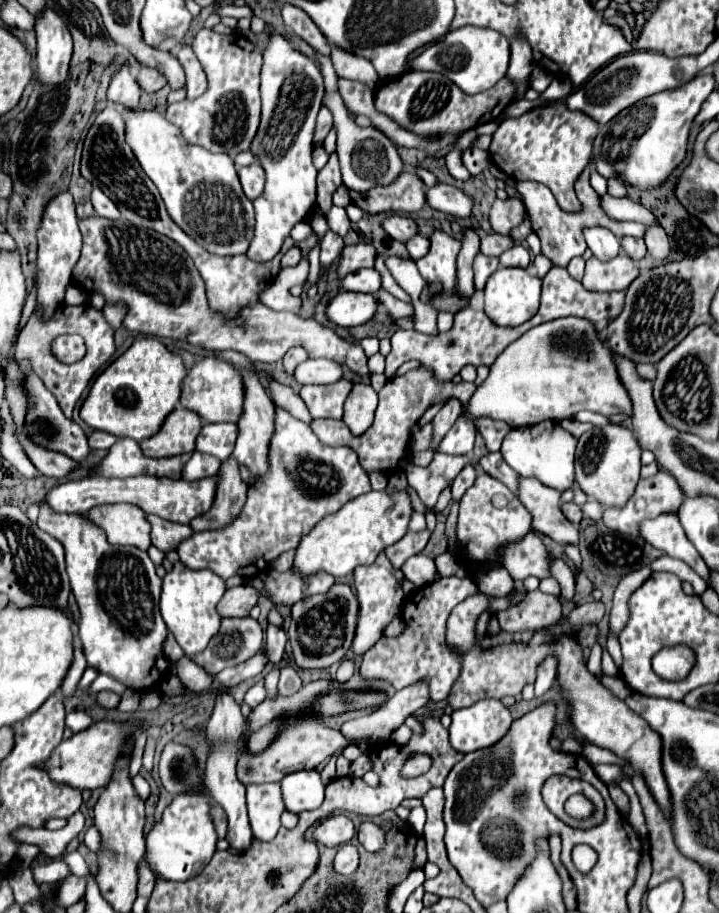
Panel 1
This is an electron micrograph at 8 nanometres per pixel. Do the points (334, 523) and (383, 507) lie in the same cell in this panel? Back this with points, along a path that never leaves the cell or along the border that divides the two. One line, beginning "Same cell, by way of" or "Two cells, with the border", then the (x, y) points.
Same cell, by way of (359, 520)

